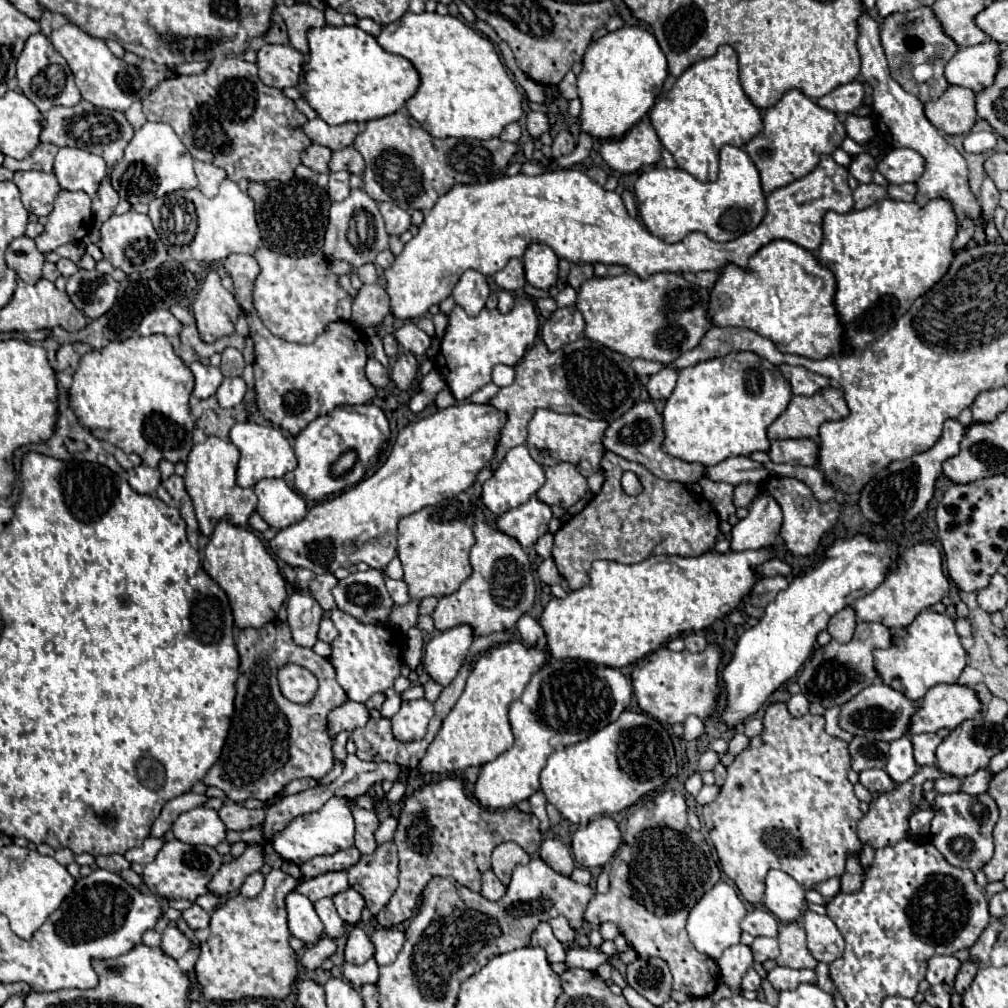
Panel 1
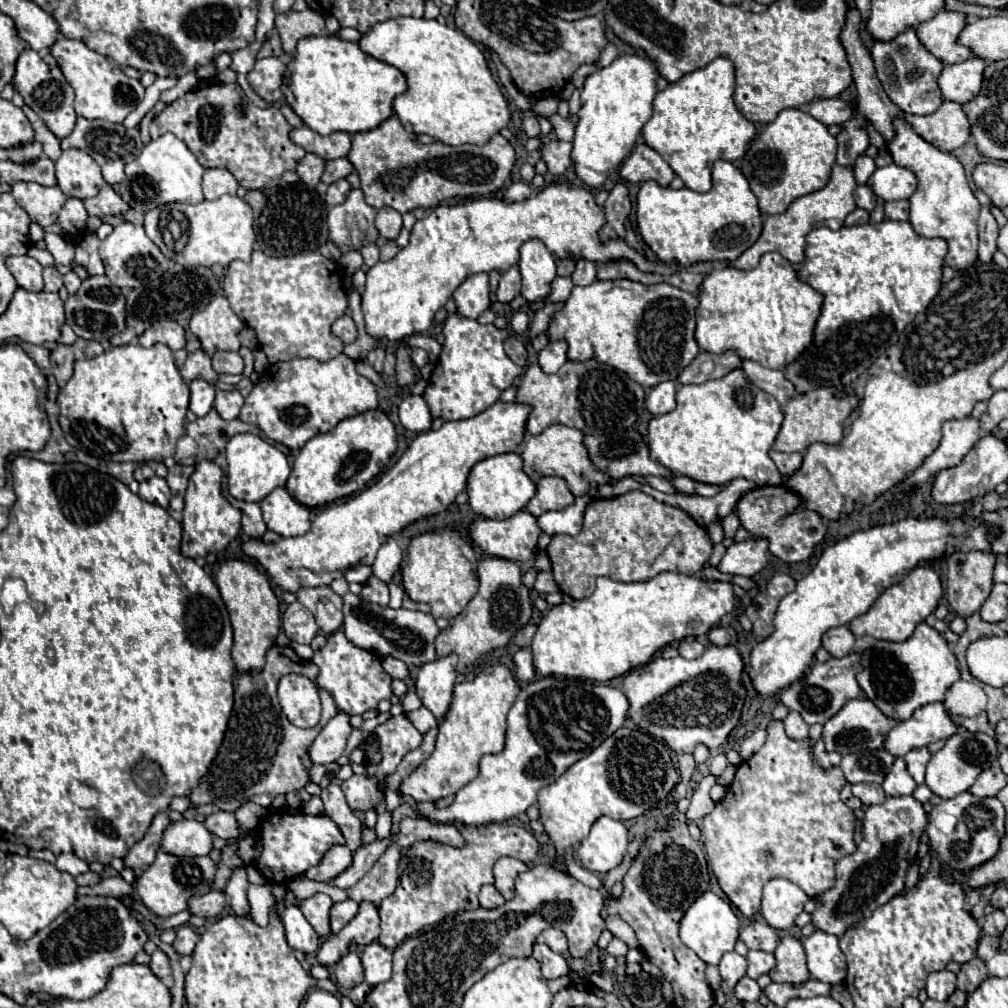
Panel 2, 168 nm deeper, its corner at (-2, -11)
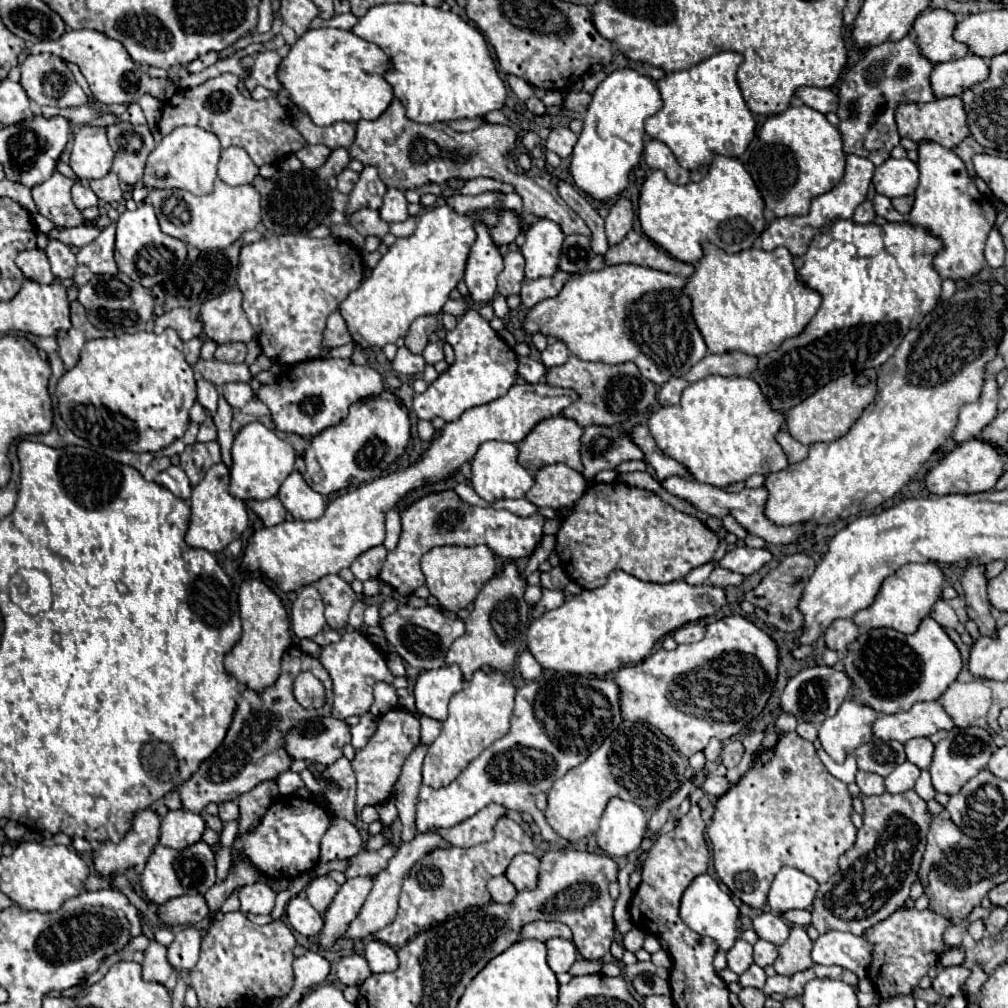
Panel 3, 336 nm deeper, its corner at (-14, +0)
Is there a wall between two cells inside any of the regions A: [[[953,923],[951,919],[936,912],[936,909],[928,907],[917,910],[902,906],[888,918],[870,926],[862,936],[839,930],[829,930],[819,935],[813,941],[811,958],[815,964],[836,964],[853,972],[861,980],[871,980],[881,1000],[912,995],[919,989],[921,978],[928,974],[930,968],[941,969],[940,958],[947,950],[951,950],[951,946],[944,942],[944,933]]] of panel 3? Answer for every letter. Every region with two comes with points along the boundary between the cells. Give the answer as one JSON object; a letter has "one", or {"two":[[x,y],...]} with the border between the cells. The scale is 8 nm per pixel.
{"A":{"two":[[862,936],[870,948],[871,955],[866,969],[866,977]]}}

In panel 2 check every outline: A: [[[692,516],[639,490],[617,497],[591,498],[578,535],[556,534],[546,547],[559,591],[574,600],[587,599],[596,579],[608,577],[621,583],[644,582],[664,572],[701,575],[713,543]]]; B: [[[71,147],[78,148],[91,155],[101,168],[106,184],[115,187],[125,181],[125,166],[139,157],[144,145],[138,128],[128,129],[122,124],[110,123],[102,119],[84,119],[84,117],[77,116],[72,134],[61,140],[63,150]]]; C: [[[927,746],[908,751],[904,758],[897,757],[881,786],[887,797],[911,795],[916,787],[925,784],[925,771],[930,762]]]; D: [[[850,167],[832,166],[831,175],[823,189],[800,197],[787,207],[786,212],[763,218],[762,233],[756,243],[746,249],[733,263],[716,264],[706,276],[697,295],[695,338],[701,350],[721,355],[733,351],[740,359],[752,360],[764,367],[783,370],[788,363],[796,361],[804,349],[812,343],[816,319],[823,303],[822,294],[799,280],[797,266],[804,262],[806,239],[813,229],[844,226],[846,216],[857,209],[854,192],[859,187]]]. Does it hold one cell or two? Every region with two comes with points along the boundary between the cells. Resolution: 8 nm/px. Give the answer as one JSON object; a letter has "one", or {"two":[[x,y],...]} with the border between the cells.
{"A":"one","B":"one","C":{"two":[[904,758],[905,768],[917,785]]},"D":{"two":[[731,263],[742,269],[753,268],[767,252],[774,251],[779,252],[796,266]]}}

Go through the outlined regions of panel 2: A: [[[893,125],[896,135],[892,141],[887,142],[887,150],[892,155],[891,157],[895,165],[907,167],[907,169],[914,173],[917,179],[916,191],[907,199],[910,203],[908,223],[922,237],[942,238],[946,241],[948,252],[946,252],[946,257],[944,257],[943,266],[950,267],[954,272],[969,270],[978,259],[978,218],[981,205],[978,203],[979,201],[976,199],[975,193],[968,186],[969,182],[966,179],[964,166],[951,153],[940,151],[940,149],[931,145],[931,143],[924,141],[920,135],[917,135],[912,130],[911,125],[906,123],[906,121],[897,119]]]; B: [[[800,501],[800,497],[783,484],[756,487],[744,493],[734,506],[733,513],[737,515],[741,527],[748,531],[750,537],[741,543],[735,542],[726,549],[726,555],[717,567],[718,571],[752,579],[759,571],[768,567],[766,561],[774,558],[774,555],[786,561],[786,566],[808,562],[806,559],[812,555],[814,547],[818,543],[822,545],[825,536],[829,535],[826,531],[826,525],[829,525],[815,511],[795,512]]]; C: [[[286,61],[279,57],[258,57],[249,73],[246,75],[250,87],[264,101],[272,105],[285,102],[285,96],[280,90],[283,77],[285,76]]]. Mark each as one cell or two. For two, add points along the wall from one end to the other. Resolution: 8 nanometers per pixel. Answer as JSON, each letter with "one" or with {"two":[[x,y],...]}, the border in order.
{"A":"one","B":{"two":[[749,538],[763,538],[767,542],[767,550],[770,557]]},"C":"one"}

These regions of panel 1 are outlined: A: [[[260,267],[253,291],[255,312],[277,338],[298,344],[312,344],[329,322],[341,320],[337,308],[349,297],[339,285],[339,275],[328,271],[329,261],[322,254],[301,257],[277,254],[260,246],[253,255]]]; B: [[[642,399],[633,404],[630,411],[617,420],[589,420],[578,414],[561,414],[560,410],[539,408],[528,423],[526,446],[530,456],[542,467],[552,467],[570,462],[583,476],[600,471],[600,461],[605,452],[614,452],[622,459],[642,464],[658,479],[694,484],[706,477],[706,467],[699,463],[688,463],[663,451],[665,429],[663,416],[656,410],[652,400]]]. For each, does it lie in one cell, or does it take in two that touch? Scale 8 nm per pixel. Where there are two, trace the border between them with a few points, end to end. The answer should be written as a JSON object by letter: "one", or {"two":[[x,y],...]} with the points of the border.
{"A":"one","B":{"two":[[609,422],[607,428],[602,433],[601,440],[606,451]]}}

